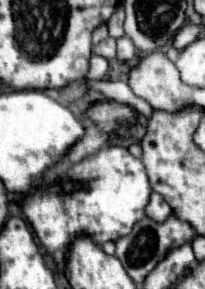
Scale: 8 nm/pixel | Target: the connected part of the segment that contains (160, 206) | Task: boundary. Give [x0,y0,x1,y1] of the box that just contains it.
[146,192,172,222]

